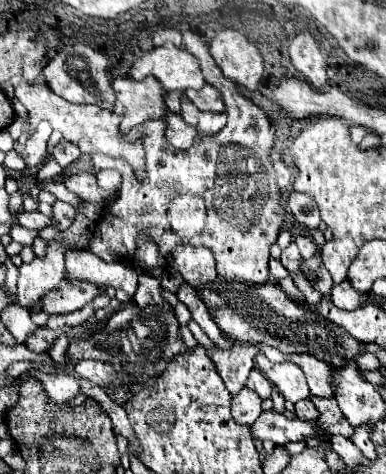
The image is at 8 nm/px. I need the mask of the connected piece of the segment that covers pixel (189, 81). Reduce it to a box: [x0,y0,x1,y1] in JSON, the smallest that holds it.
[130,42,206,92]

